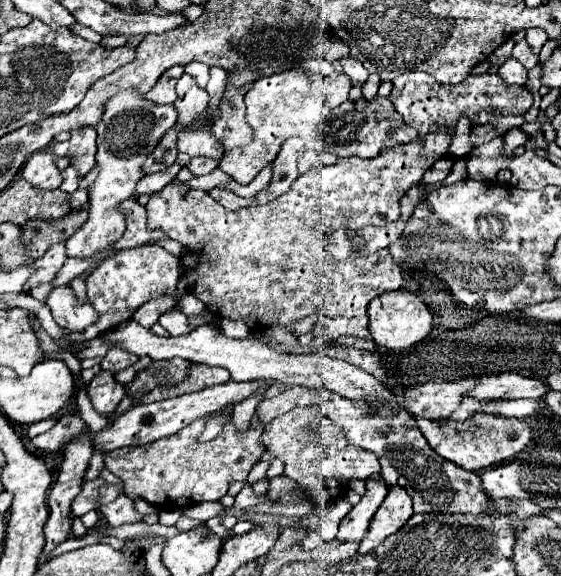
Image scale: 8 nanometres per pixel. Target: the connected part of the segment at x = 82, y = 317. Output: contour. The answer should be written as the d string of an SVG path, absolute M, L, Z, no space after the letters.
M55 286L47 294L45 304L51 308L55 322L61 328L69 328L73 332L81 332L97 320L97 312L93 310L91 302L79 302L69 286Z

